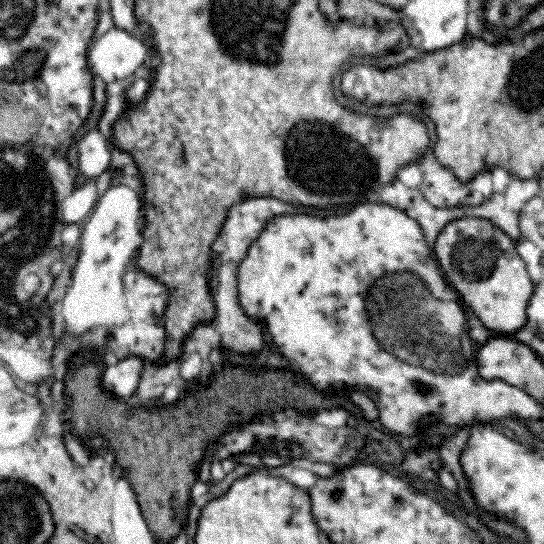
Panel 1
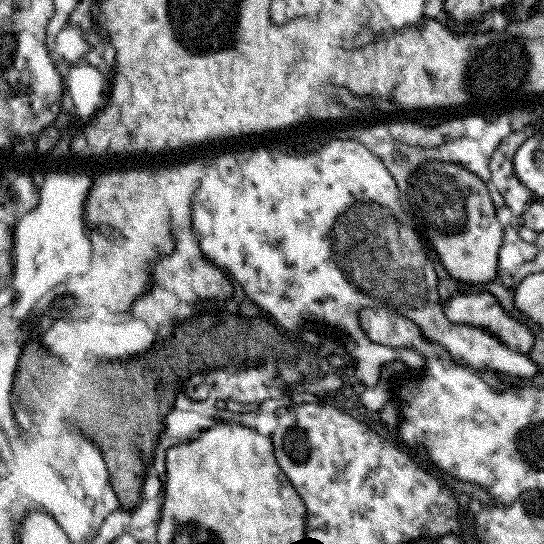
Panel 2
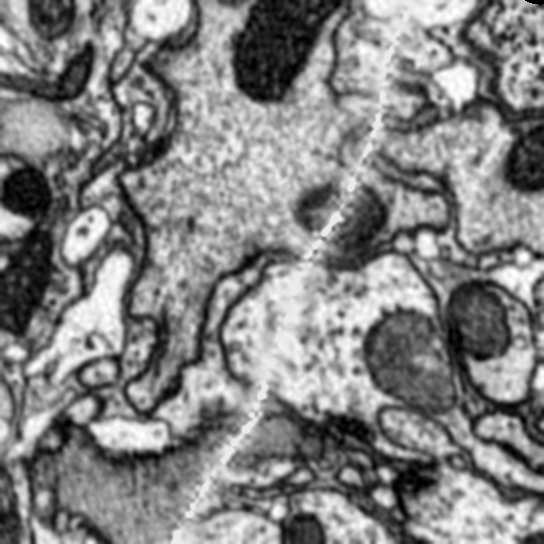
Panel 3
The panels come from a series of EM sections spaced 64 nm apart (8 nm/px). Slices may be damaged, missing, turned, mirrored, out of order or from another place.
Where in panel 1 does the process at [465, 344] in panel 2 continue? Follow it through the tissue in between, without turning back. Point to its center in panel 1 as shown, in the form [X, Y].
[307, 276]

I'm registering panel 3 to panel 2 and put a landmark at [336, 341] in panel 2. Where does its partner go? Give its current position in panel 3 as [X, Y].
[359, 437]

